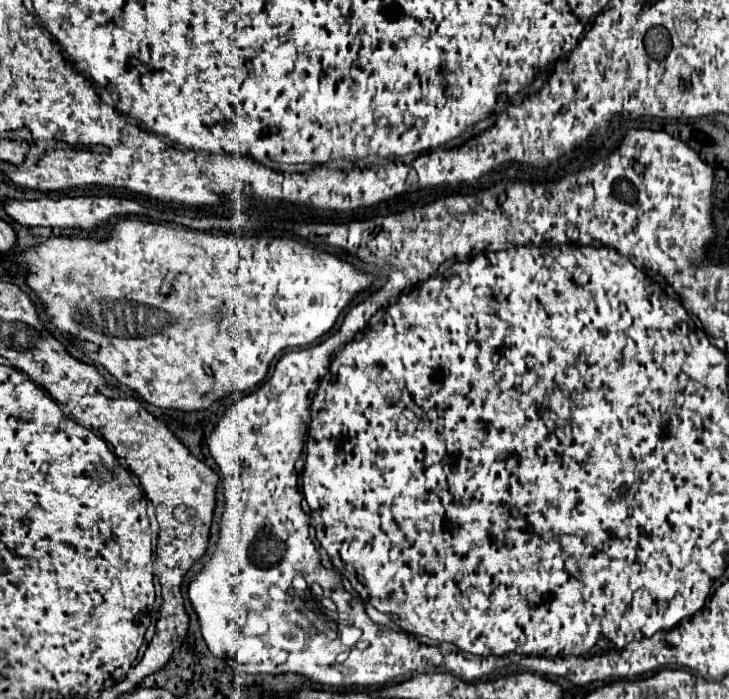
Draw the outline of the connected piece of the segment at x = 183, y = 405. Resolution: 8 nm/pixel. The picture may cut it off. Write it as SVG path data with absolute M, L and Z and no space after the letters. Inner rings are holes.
M129 216L114 225L112 237L106 241L96 241L96 239L84 239L84 237L50 237L46 243L16 255L14 261L20 261L30 267L30 275L26 277L28 285L36 291L36 295L44 301L46 313L54 317L54 323L58 329L72 333L74 337L82 341L90 341L96 345L96 351L90 353L90 357L106 367L106 371L116 377L122 385L128 385L134 389L144 401L162 407L162 409L180 409L180 411L200 411L206 409L212 401L220 399L222 395L228 395L232 391L246 391L255 389L258 383L262 383L268 373L268 367L276 353L288 349L288 347L304 347L314 343L318 337L328 333L332 325L336 323L338 315L342 309L352 301L356 293L366 289L372 281L372 275L366 275L358 269L354 269L350 263L336 259L329 252L320 250L303 241L298 243L295 237L280 236L269 237L259 234L236 235L216 235L216 233L206 233L181 225L164 222L150 222L141 220L135 216ZM168 273L174 275L170 293L162 293L164 279Z

